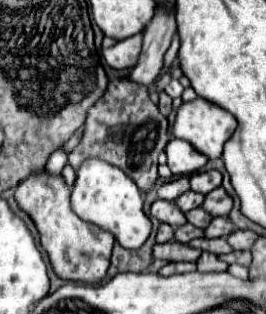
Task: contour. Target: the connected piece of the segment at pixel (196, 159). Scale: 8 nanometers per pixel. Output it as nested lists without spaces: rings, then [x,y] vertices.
[[[172,138],[168,142],[166,156],[168,156],[168,166],[170,166],[172,174],[192,174],[208,162],[186,140],[176,140],[176,138]]]

